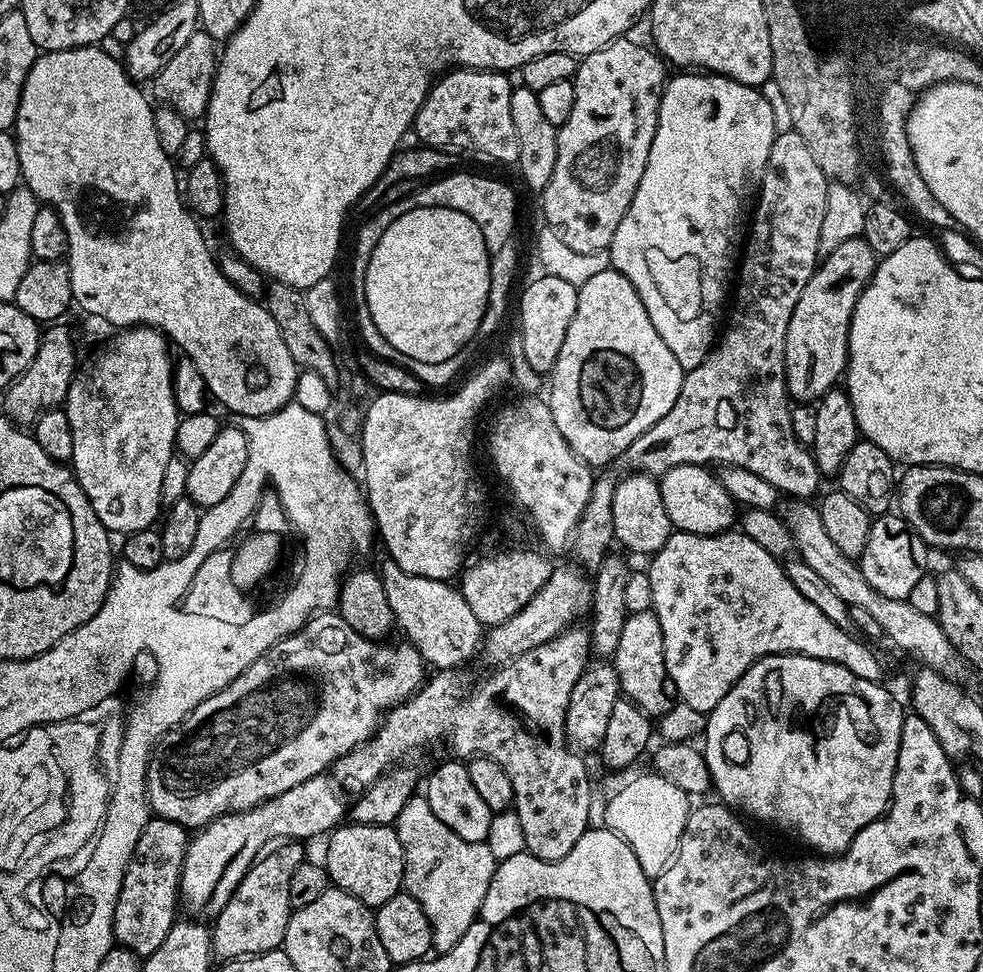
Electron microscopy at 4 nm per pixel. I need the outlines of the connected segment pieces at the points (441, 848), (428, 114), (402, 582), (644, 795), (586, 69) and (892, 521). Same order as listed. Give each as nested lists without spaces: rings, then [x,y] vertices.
[[[414,794],[402,806],[394,825],[404,851],[403,887],[422,906],[432,927],[432,952],[449,952],[470,930],[480,913],[486,890],[496,873],[496,860],[486,843],[466,842],[430,810],[423,794]]]
[[[453,67],[445,71],[433,83],[432,88],[426,94],[422,106],[416,115],[414,136],[421,145],[429,148],[442,148],[453,153],[477,152],[488,160],[501,160],[510,166],[516,164],[518,158],[518,134],[514,134],[514,118],[510,114],[510,94],[514,87],[513,81],[508,81],[505,73],[482,68]]]
[[[385,557],[381,566],[378,566],[386,598],[389,599],[391,613],[394,614],[396,628],[403,631],[405,639],[418,650],[425,665],[436,670],[456,670],[472,655],[479,653],[482,648],[482,625],[474,616],[474,610],[466,603],[466,598],[460,593],[459,587],[453,586],[447,580],[434,578],[420,578],[418,575],[406,573],[393,559]]]
[[[649,774],[632,780],[608,804],[607,827],[623,838],[631,846],[642,870],[649,878],[663,874],[680,848],[680,839],[688,821],[690,797],[678,790],[674,782]]]
[[[621,38],[611,40],[602,50],[594,50],[586,57],[583,57],[576,65],[576,75],[574,77],[574,110],[570,110],[570,118],[556,133],[558,138],[558,158],[554,161],[554,174],[550,174],[550,182],[544,187],[542,199],[544,199],[544,216],[547,227],[553,228],[566,242],[566,246],[580,251],[582,254],[590,254],[594,250],[608,250],[612,247],[614,230],[618,230],[618,222],[630,210],[630,202],[634,198],[634,190],[638,190],[638,182],[642,182],[642,170],[646,170],[646,162],[650,158],[650,146],[654,142],[654,130],[658,126],[658,110],[660,109],[660,99],[664,93],[666,75],[664,68],[666,64],[663,59],[651,47],[643,48],[640,44],[628,40],[632,38]]]
[[[889,510],[883,516],[875,517],[870,526],[870,534],[866,538],[866,550],[858,558],[858,563],[866,582],[878,594],[895,600],[907,600],[910,590],[929,571],[928,543],[920,537],[918,530],[906,522],[906,518]]]

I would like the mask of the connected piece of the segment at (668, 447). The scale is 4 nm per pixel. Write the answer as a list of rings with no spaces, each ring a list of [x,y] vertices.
[[[791,130],[777,131],[770,146],[770,158],[766,162],[758,199],[750,216],[750,231],[738,264],[738,279],[734,284],[736,309],[729,320],[727,317],[726,327],[708,357],[698,366],[685,371],[682,390],[674,406],[670,406],[670,414],[654,422],[650,430],[643,432],[624,451],[622,464],[628,470],[663,474],[683,464],[733,464],[754,470],[754,474],[762,474],[762,478],[766,478],[766,482],[773,484],[785,497],[792,496],[788,498],[800,502],[811,501],[821,491],[822,477],[812,453],[798,442],[798,438],[794,438],[794,430],[790,426],[792,408],[784,373],[784,339],[786,326],[790,326],[790,314],[794,314],[798,297],[802,295],[802,290],[806,290],[806,282],[810,282],[816,273],[817,263],[822,256],[819,235],[822,218],[825,217],[829,183],[821,167],[814,162],[805,139]]]

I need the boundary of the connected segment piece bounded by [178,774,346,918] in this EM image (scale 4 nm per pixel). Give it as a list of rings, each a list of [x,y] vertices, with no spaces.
[[[321,774],[306,782],[298,782],[294,790],[286,790],[286,794],[278,794],[262,802],[259,808],[251,808],[245,812],[228,812],[225,816],[220,816],[217,820],[205,824],[188,841],[186,858],[180,867],[179,907],[183,911],[185,908],[188,911],[185,913],[192,918],[203,917],[200,916],[203,912],[208,915],[208,918],[216,917],[224,909],[226,902],[230,902],[230,894],[234,894],[238,882],[242,882],[250,866],[256,863],[261,853],[273,842],[281,838],[288,842],[308,842],[311,836],[324,838],[332,829],[340,827],[346,816],[346,804],[344,808],[343,799],[345,800],[345,797],[339,787],[333,784],[327,775]]]

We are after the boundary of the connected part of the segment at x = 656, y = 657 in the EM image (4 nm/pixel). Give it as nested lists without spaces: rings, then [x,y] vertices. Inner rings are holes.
[[[649,610],[628,615],[626,626],[622,626],[622,638],[618,638],[618,650],[614,663],[621,693],[627,699],[633,700],[647,716],[659,718],[674,707],[673,697],[666,687],[668,671],[664,665],[662,650],[662,626],[658,626],[655,612]]]

